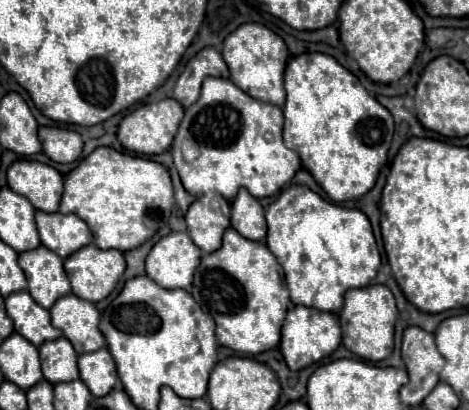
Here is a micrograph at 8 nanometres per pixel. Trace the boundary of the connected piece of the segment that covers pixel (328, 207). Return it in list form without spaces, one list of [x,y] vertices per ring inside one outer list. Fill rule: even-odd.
[[[289,185],[269,205],[265,219],[269,225],[267,247],[285,271],[285,281],[291,293],[291,301],[295,305],[305,305],[327,313],[339,313],[343,307],[345,291],[353,287],[367,287],[371,279],[377,275],[377,269],[381,264],[379,249],[373,237],[371,223],[359,209],[339,207],[303,185]]]

